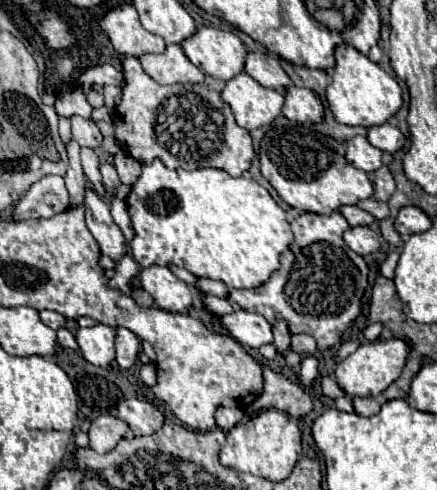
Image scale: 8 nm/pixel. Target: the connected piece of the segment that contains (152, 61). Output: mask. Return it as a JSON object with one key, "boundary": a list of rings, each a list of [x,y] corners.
{"boundary":[[[167,44],[161,54],[145,54],[139,56],[143,70],[163,86],[169,84],[187,84],[187,82],[203,82],[205,74],[191,64],[191,60],[183,54],[179,44]]]}

